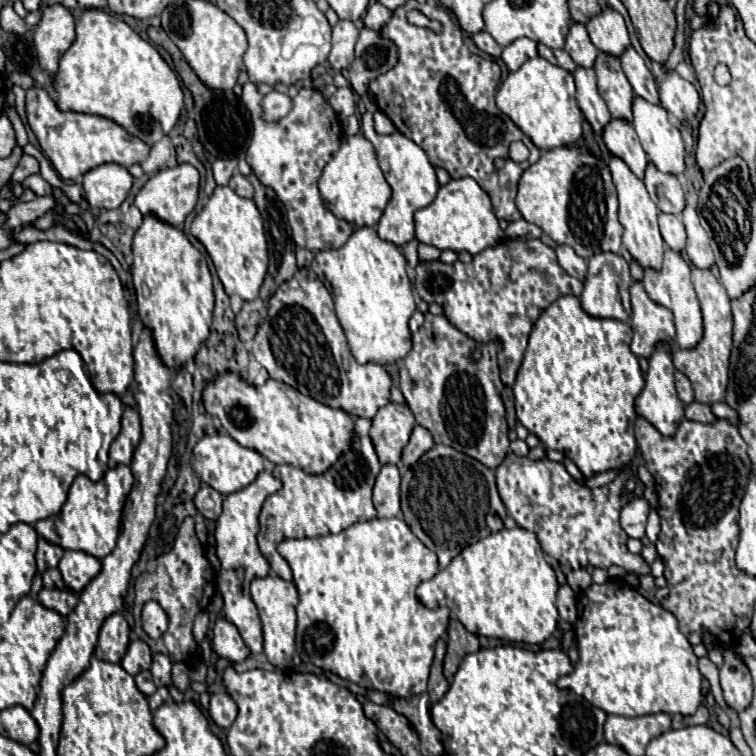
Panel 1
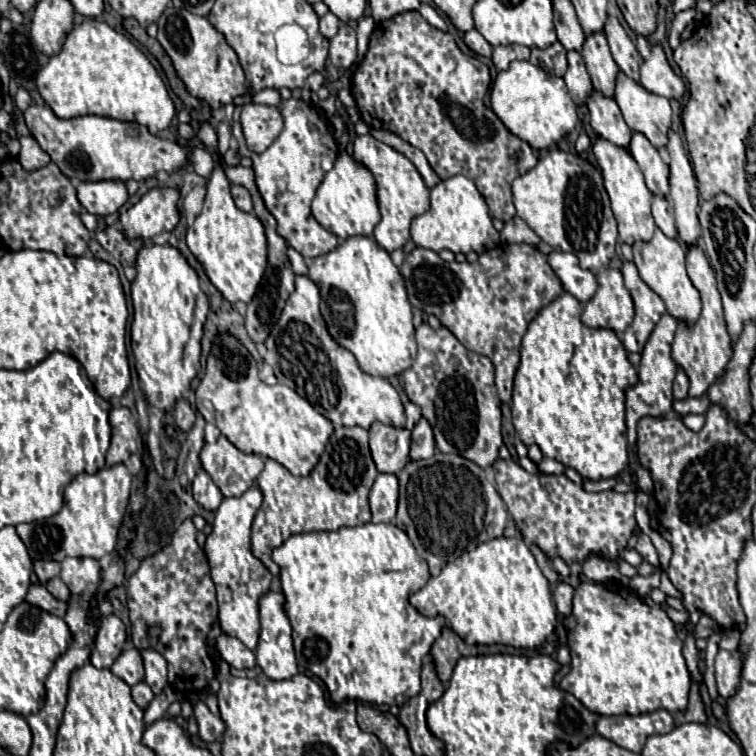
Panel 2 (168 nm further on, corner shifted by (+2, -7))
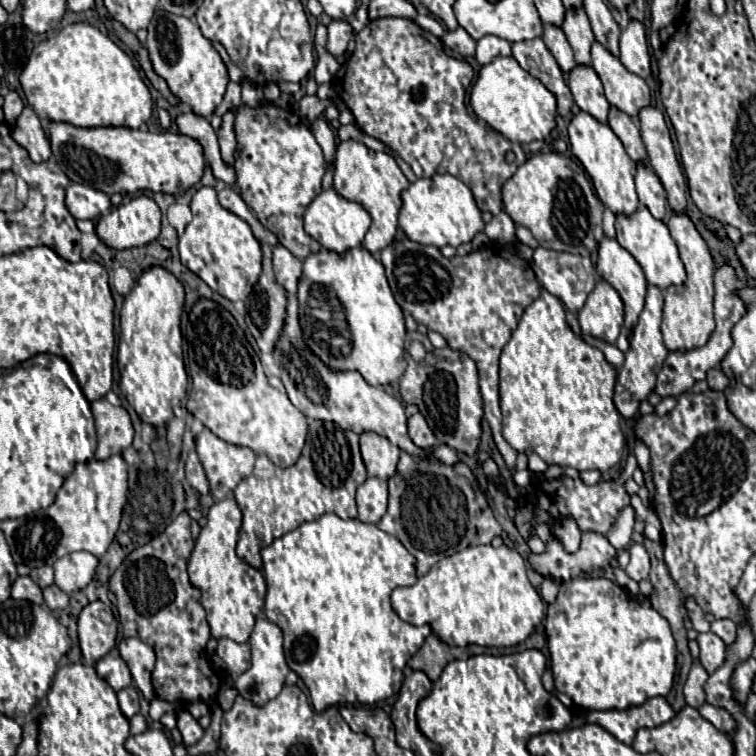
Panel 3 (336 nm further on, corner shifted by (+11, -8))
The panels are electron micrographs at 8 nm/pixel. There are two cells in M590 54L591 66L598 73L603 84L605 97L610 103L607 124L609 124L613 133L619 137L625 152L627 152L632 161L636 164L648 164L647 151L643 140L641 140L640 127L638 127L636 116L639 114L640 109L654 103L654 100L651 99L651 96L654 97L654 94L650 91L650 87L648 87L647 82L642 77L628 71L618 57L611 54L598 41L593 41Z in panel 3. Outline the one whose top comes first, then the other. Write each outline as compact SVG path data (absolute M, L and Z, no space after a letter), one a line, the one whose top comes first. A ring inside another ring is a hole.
M598 41L591 47L591 66L602 81L605 97L610 106L636 118L640 109L654 103L654 94L642 77L628 71L616 55Z
M609 106L607 124L611 127L613 133L619 137L621 143L629 158L636 164L648 164L647 151L643 140L641 140L640 127L638 120L626 115L617 107Z

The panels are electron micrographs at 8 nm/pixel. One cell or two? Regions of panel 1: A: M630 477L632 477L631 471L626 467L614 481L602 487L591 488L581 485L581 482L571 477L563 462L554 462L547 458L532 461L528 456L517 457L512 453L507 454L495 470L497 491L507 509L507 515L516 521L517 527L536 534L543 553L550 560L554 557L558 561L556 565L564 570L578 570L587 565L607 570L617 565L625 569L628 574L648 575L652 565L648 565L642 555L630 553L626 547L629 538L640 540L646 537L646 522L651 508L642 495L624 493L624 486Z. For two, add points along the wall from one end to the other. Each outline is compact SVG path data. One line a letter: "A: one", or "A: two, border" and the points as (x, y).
A: two, border (636, 495), (621, 509), (619, 514), (621, 528), (629, 537)

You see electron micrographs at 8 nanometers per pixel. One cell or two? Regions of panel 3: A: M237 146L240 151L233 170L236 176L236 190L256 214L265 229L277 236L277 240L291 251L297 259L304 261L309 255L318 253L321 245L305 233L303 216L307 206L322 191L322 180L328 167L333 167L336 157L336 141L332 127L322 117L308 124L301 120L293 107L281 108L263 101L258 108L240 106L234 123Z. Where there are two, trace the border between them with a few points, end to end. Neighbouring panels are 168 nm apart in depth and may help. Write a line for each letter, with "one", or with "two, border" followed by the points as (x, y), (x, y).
A: two, border (309, 124), (310, 130), (321, 148), (327, 167)

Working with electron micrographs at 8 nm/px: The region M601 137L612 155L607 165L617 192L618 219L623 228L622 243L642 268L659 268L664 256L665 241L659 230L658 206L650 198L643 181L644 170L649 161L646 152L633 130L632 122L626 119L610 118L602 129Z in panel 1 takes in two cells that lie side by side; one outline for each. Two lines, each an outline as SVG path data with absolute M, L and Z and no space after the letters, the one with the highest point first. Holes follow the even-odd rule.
M610 118L602 129L601 137L611 155L620 157L637 177L644 178L649 159L636 131L633 130L632 122L622 118Z
M612 155L607 161L607 165L617 192L618 219L623 228L622 243L624 247L630 252L632 258L638 260L642 268L659 268L664 256L665 241L659 230L658 206L650 198L643 179L637 177L620 157Z

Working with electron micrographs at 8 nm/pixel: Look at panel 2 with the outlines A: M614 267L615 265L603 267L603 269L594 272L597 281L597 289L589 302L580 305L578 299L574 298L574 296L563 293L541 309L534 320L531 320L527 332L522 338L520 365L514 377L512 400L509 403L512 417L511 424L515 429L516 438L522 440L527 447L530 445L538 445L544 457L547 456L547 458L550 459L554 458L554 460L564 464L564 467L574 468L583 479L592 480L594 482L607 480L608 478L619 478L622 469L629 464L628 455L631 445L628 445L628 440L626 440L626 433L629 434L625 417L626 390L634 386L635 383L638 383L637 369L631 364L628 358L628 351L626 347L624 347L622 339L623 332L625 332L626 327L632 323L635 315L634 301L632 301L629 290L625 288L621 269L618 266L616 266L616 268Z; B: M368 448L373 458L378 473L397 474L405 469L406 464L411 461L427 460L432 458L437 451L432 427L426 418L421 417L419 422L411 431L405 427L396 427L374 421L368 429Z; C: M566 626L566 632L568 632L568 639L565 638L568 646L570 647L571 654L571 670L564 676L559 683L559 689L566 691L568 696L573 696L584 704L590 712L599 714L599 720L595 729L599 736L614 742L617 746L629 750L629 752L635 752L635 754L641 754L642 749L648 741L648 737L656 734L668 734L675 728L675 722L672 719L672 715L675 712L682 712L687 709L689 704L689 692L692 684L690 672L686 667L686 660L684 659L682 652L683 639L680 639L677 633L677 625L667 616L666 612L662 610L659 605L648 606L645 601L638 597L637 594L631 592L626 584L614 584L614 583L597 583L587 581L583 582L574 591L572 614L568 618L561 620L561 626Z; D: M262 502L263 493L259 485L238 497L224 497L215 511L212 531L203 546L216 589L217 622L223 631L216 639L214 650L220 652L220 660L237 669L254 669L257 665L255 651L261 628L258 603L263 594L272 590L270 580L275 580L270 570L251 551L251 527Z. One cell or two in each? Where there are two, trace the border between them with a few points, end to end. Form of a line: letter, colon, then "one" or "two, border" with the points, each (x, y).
A: two, border (581, 305), (580, 320), (583, 323), (592, 328), (609, 327), (621, 336)
B: two, border (411, 431), (408, 450), (410, 461)
C: two, border (599, 715), (625, 713), (635, 715), (656, 709), (665, 709), (671, 715)
D: two, border (223, 633), (237, 637), (254, 651)

